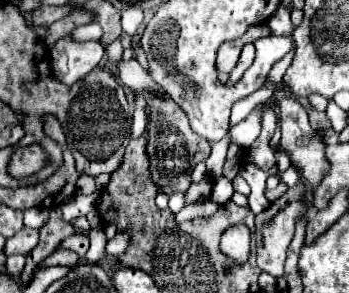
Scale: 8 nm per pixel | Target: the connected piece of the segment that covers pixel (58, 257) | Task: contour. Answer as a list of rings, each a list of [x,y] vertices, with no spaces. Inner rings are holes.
[[[57,249],[55,253],[51,253],[49,257],[45,257],[45,261],[39,263],[37,271],[39,269],[45,269],[45,267],[53,267],[53,265],[67,265],[67,267],[75,267],[79,263],[79,257],[75,251],[69,251],[69,249]]]

